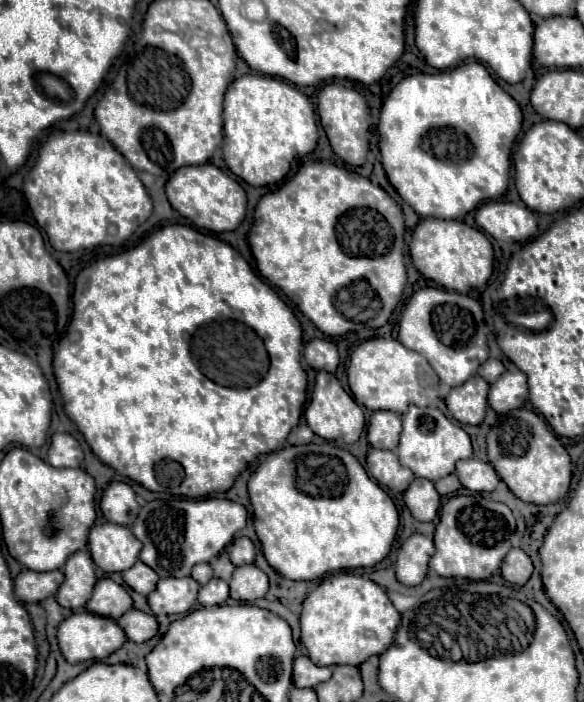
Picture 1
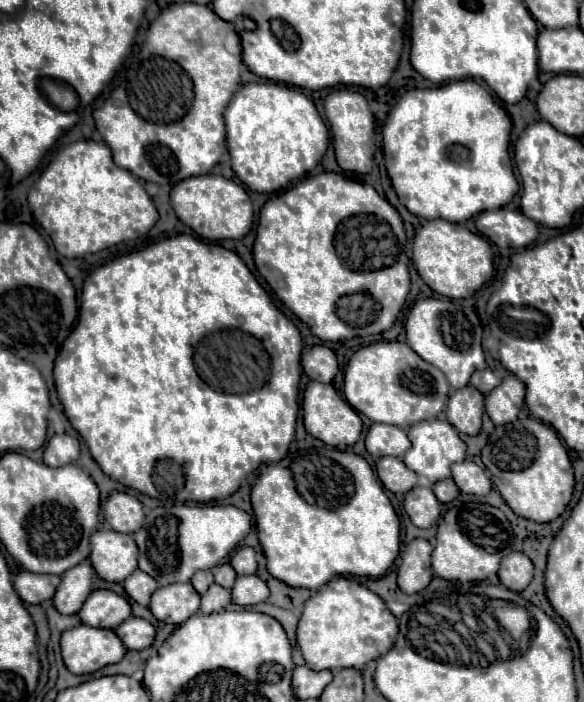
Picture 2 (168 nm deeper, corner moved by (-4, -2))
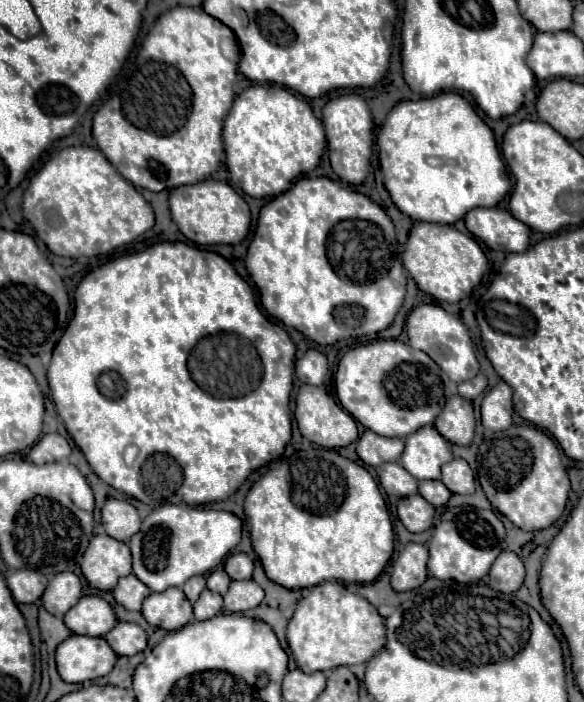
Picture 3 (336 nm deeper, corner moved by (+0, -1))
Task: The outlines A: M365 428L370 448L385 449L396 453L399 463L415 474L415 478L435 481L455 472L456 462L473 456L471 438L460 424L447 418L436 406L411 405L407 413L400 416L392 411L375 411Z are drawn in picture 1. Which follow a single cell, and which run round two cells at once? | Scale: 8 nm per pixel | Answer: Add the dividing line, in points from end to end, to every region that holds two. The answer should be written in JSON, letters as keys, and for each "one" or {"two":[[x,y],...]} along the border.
{"A":{"two":[[402,416],[401,432],[394,452]]}}

